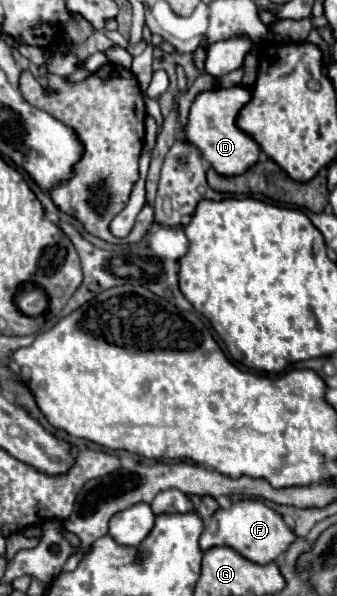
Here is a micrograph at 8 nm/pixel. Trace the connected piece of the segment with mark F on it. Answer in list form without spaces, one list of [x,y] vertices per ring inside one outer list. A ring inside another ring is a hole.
[[[239,500],[231,504],[231,508],[227,510],[219,508],[207,520],[201,540],[199,540],[199,548],[205,552],[213,546],[229,546],[251,562],[269,564],[277,560],[289,548],[293,540],[295,540],[293,530],[289,530],[283,518],[277,512],[273,512],[269,506],[265,506],[261,500]]]

